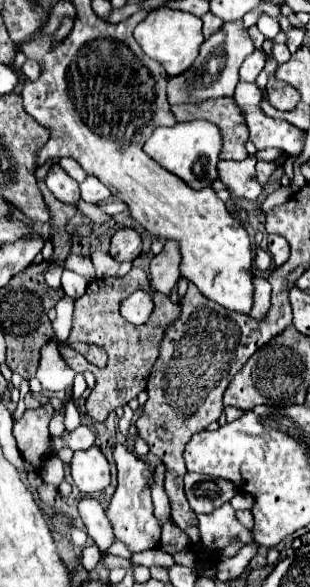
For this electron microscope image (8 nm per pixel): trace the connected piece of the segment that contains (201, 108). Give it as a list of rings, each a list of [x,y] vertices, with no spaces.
[[[217,97],[213,101],[201,101],[201,105],[171,105],[177,121],[207,119],[219,125],[223,133],[223,151],[219,159],[245,159],[249,157],[245,143],[249,141],[249,129],[245,117],[233,97]]]

